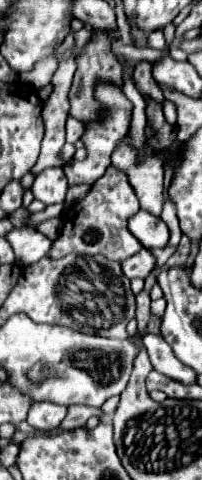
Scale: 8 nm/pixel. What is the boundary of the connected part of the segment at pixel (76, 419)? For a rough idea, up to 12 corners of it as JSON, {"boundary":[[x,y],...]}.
{"boundary":[[71,405],[59,429],[75,429],[91,415],[103,419],[103,413],[89,405]]}

